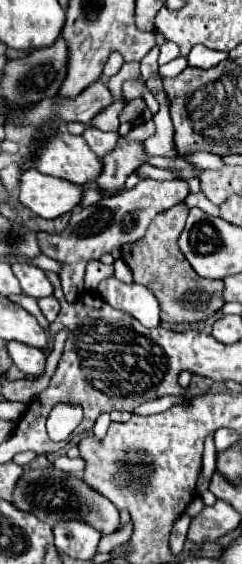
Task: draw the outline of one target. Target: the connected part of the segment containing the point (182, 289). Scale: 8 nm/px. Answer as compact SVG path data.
M186 204L173 206L169 212L163 212L153 220L143 238L121 248L121 258L131 268L135 282L155 294L161 306L161 320L169 324L207 320L223 306L223 282L197 276L177 246L177 238L185 226L189 210Z

